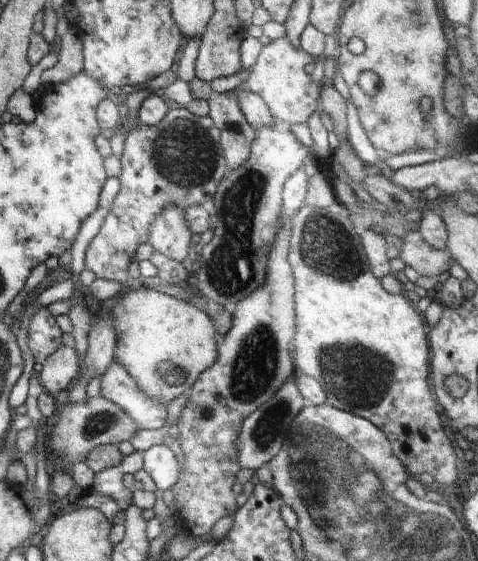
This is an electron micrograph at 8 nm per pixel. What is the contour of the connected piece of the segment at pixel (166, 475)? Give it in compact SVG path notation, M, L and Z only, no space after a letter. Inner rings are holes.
M168 445L152 446L145 452L145 469L154 479L158 489L172 490L183 476L176 453Z

